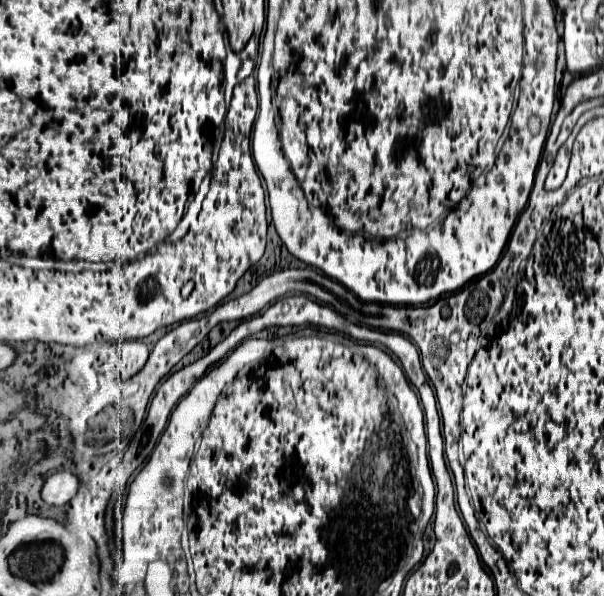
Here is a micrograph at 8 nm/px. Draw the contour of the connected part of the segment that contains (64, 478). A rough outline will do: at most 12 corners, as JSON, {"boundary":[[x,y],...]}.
{"boundary":[[57,471],[45,479],[41,497],[61,507],[77,493],[79,479]]}

